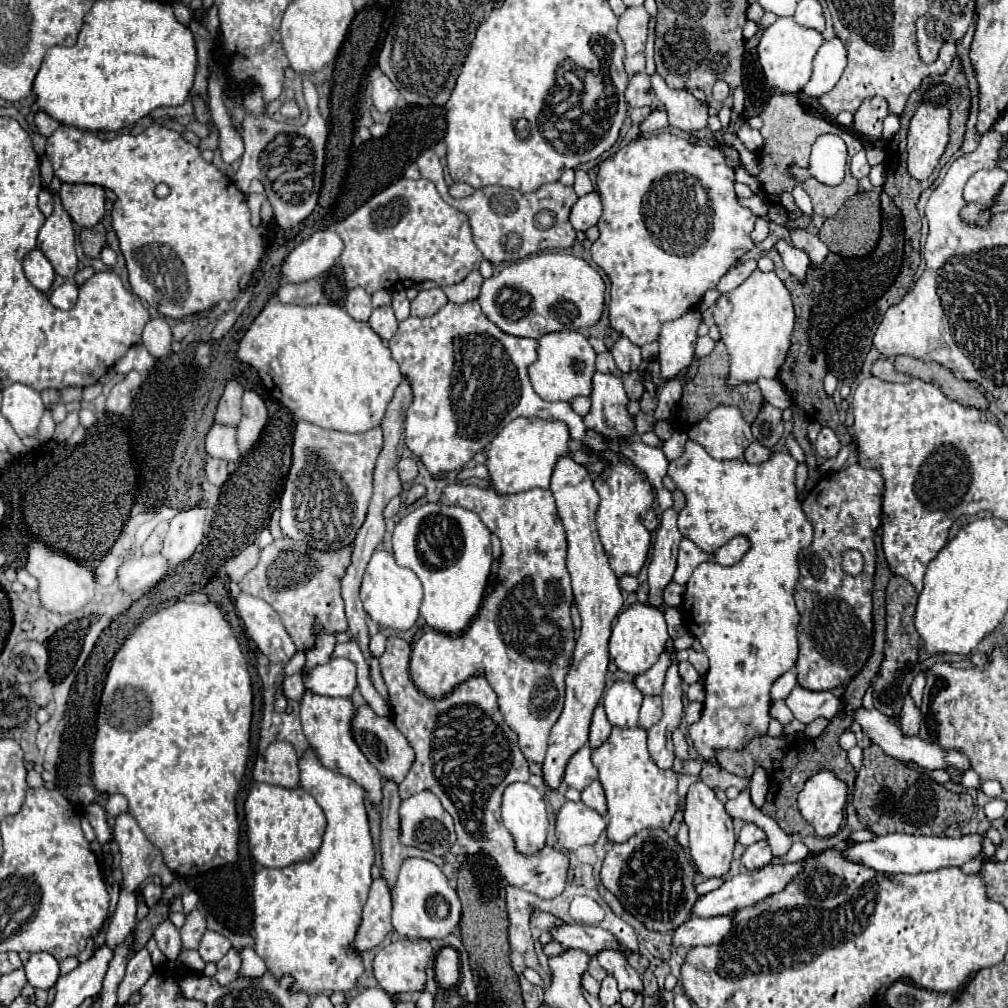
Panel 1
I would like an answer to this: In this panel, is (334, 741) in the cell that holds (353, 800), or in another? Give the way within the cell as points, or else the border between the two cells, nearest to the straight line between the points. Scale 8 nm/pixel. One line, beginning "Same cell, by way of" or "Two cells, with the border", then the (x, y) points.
Two cells, with the border (321, 762), (326, 768), (330, 768), (330, 770), (338, 772), (338, 774), (348, 776), (348, 778), (360, 784), (366, 790), (367, 798)

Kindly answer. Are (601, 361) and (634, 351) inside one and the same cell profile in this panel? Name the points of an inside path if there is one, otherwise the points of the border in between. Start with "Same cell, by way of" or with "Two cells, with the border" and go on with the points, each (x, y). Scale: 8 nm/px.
Two cells, with the border (609, 351), (612, 353), (612, 356), (614, 357), (616, 368), (619, 370), (620, 374)

